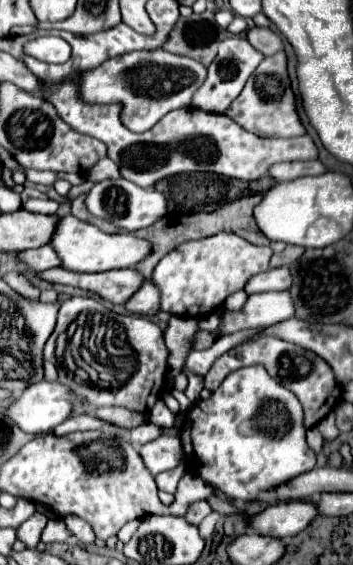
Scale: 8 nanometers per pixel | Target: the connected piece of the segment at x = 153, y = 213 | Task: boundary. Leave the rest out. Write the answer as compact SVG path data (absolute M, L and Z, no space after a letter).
M117 178L117 180L103 180L99 184L95 184L85 200L89 212L97 218L105 218L109 222L113 222L119 228L125 228L129 232L141 230L151 226L153 222L157 222L157 218L163 218L167 214L167 200L161 192L153 190L153 188L141 188L125 178Z

